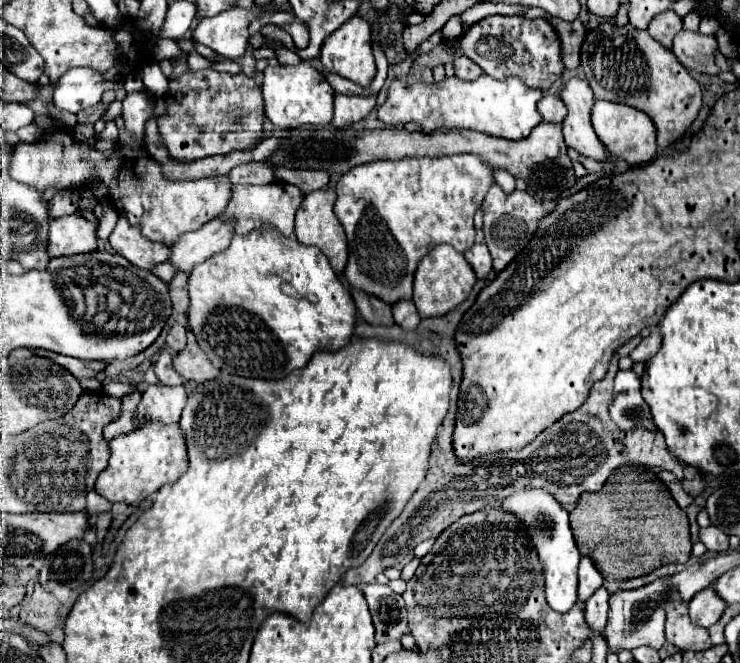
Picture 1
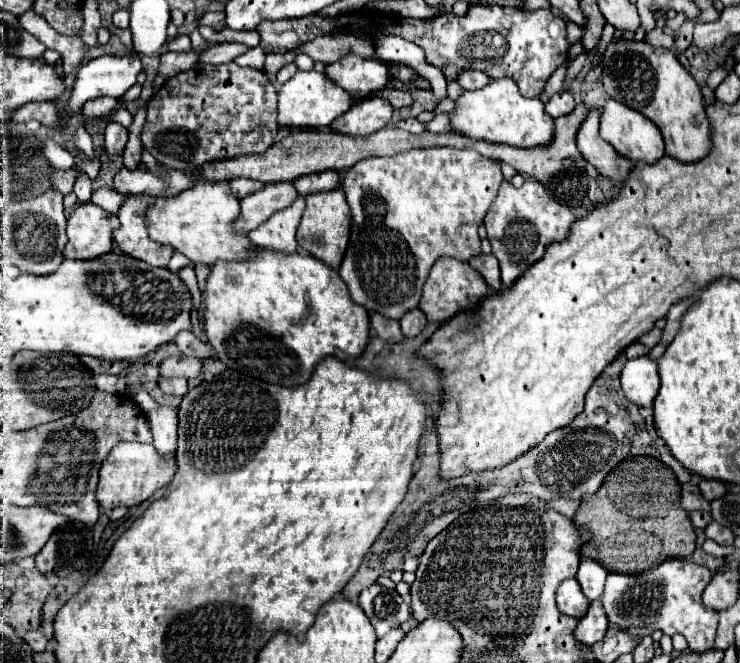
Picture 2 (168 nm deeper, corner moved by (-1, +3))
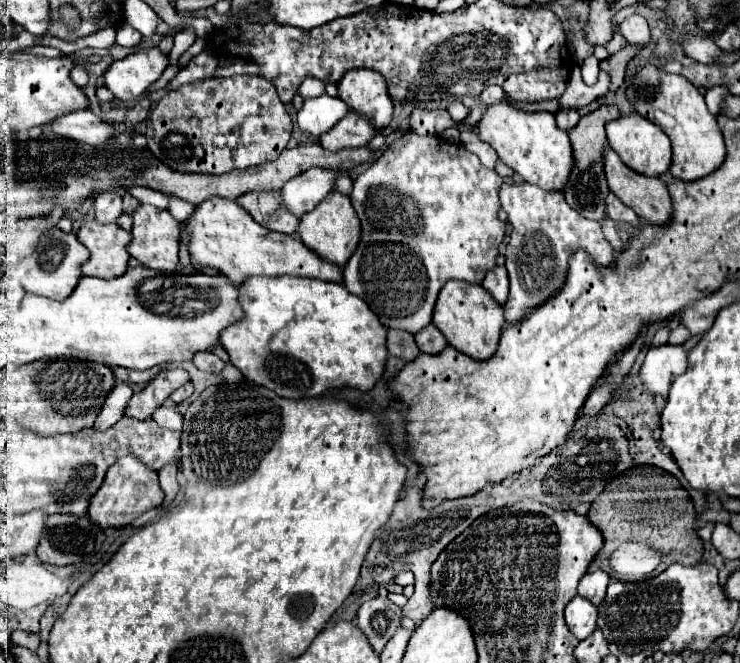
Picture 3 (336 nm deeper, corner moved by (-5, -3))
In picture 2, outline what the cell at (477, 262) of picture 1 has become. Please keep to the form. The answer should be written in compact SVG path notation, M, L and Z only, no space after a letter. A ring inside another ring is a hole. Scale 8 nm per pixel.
M478 254L478 256L474 256L474 258L470 260L470 266L474 266L474 270L478 270L478 272L484 276L486 284L488 284L494 292L502 290L498 260L496 260L494 254Z

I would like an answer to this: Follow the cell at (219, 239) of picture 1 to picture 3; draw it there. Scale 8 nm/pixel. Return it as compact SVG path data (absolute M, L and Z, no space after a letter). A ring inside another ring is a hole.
M310 168L310 172L296 176L282 188L286 208L298 218L314 210L314 206L322 202L328 192L334 190L338 174L340 172L326 172L324 168Z

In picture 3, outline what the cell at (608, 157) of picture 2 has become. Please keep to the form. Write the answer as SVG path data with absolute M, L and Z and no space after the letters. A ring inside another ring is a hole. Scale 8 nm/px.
M606 148L606 152L604 152L604 164L606 164L606 180L608 180L610 190L626 206L630 206L648 224L654 224L654 226L666 226L666 224L670 224L670 220L672 220L672 198L670 198L666 182L662 178L646 178L646 176L630 170L612 148Z

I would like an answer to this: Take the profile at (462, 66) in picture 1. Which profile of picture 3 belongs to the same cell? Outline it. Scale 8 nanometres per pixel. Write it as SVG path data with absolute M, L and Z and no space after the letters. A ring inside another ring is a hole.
M488 86L478 98L480 98L484 104L492 106L492 104L498 104L502 98L506 98L506 92L502 92L502 88L498 88L498 86Z

